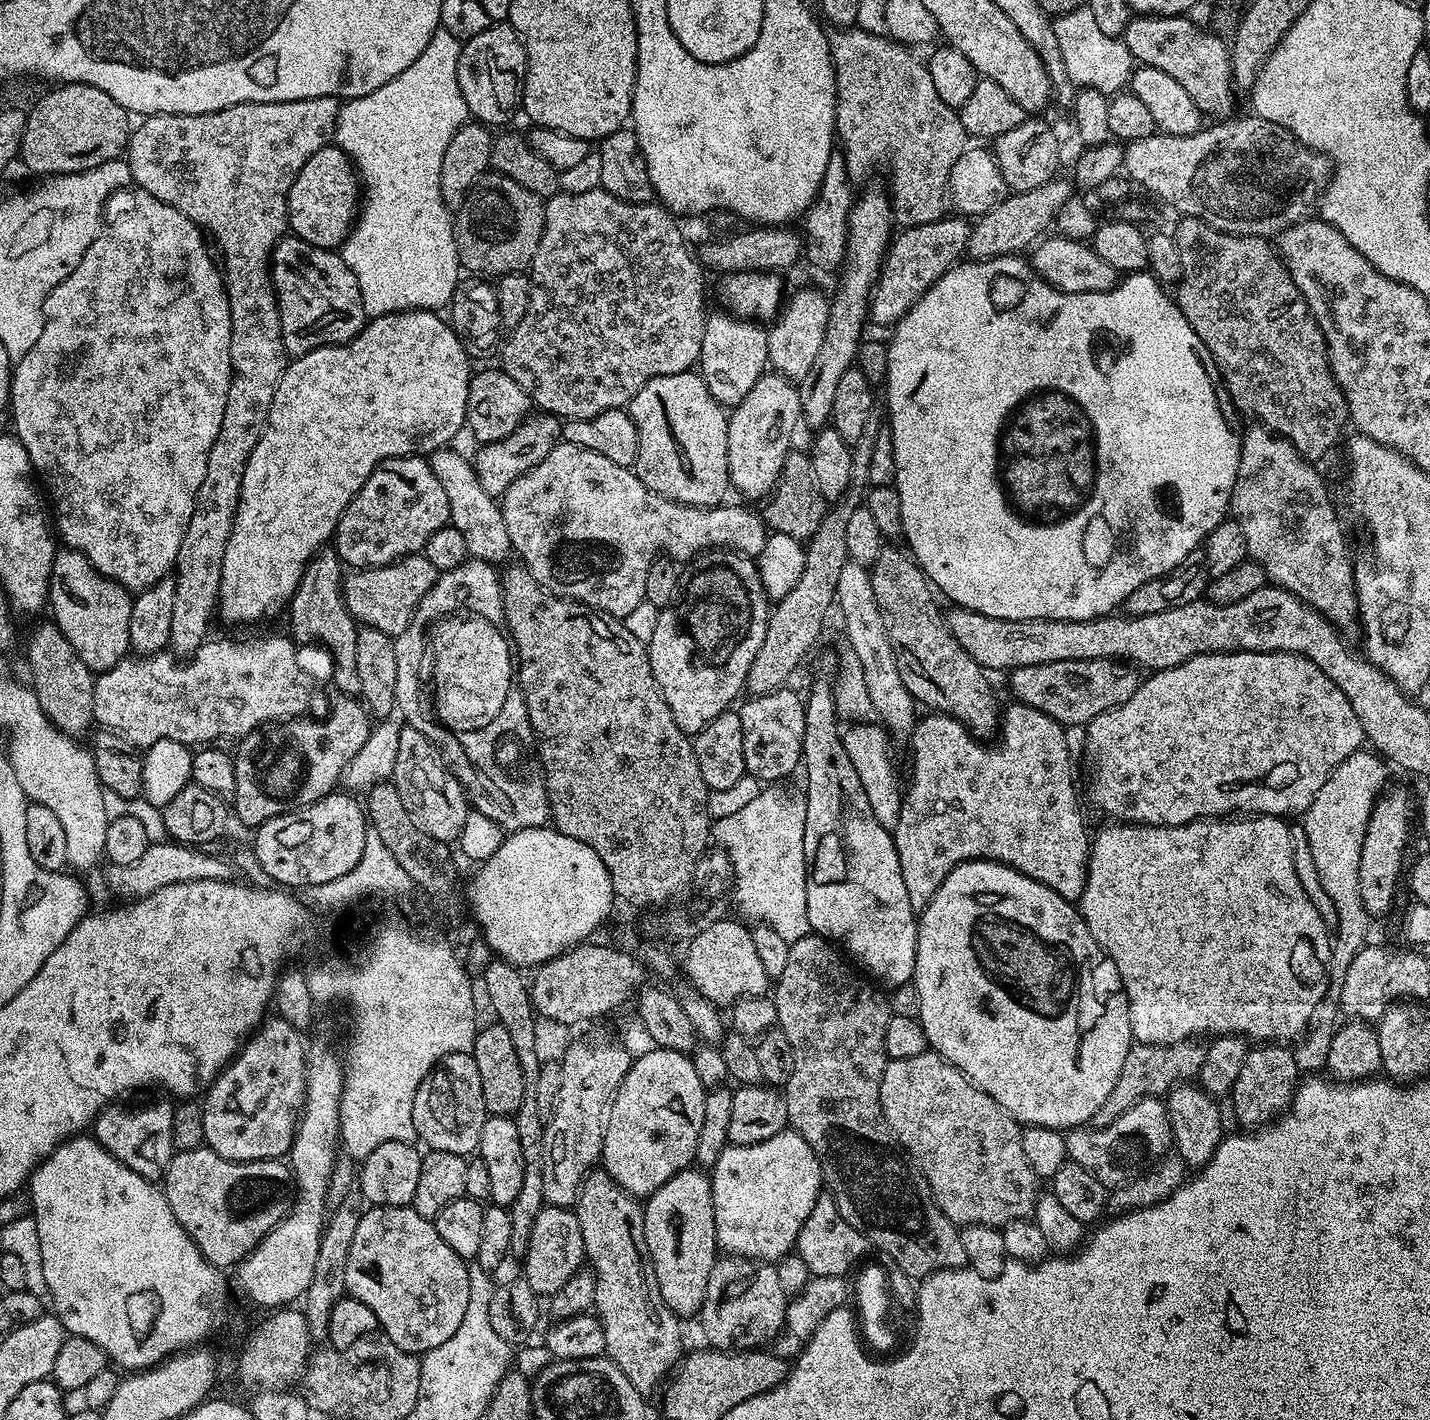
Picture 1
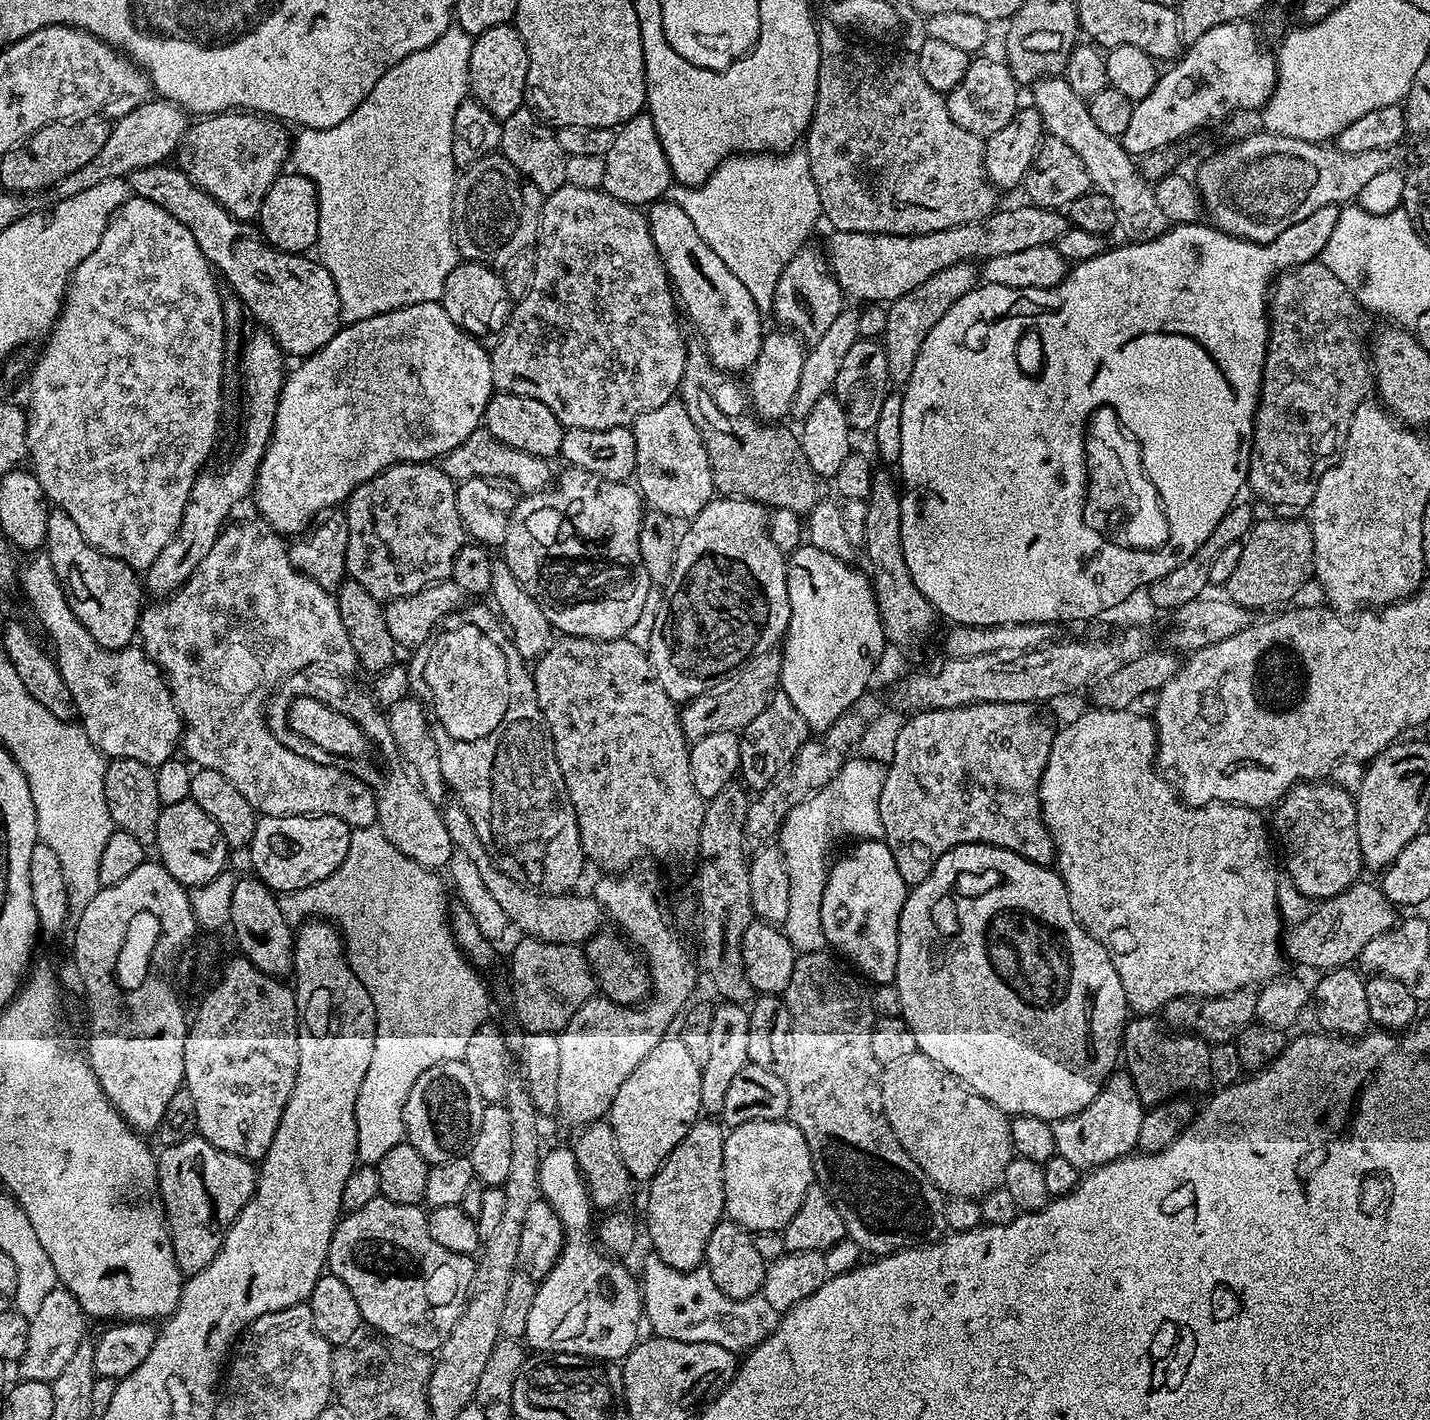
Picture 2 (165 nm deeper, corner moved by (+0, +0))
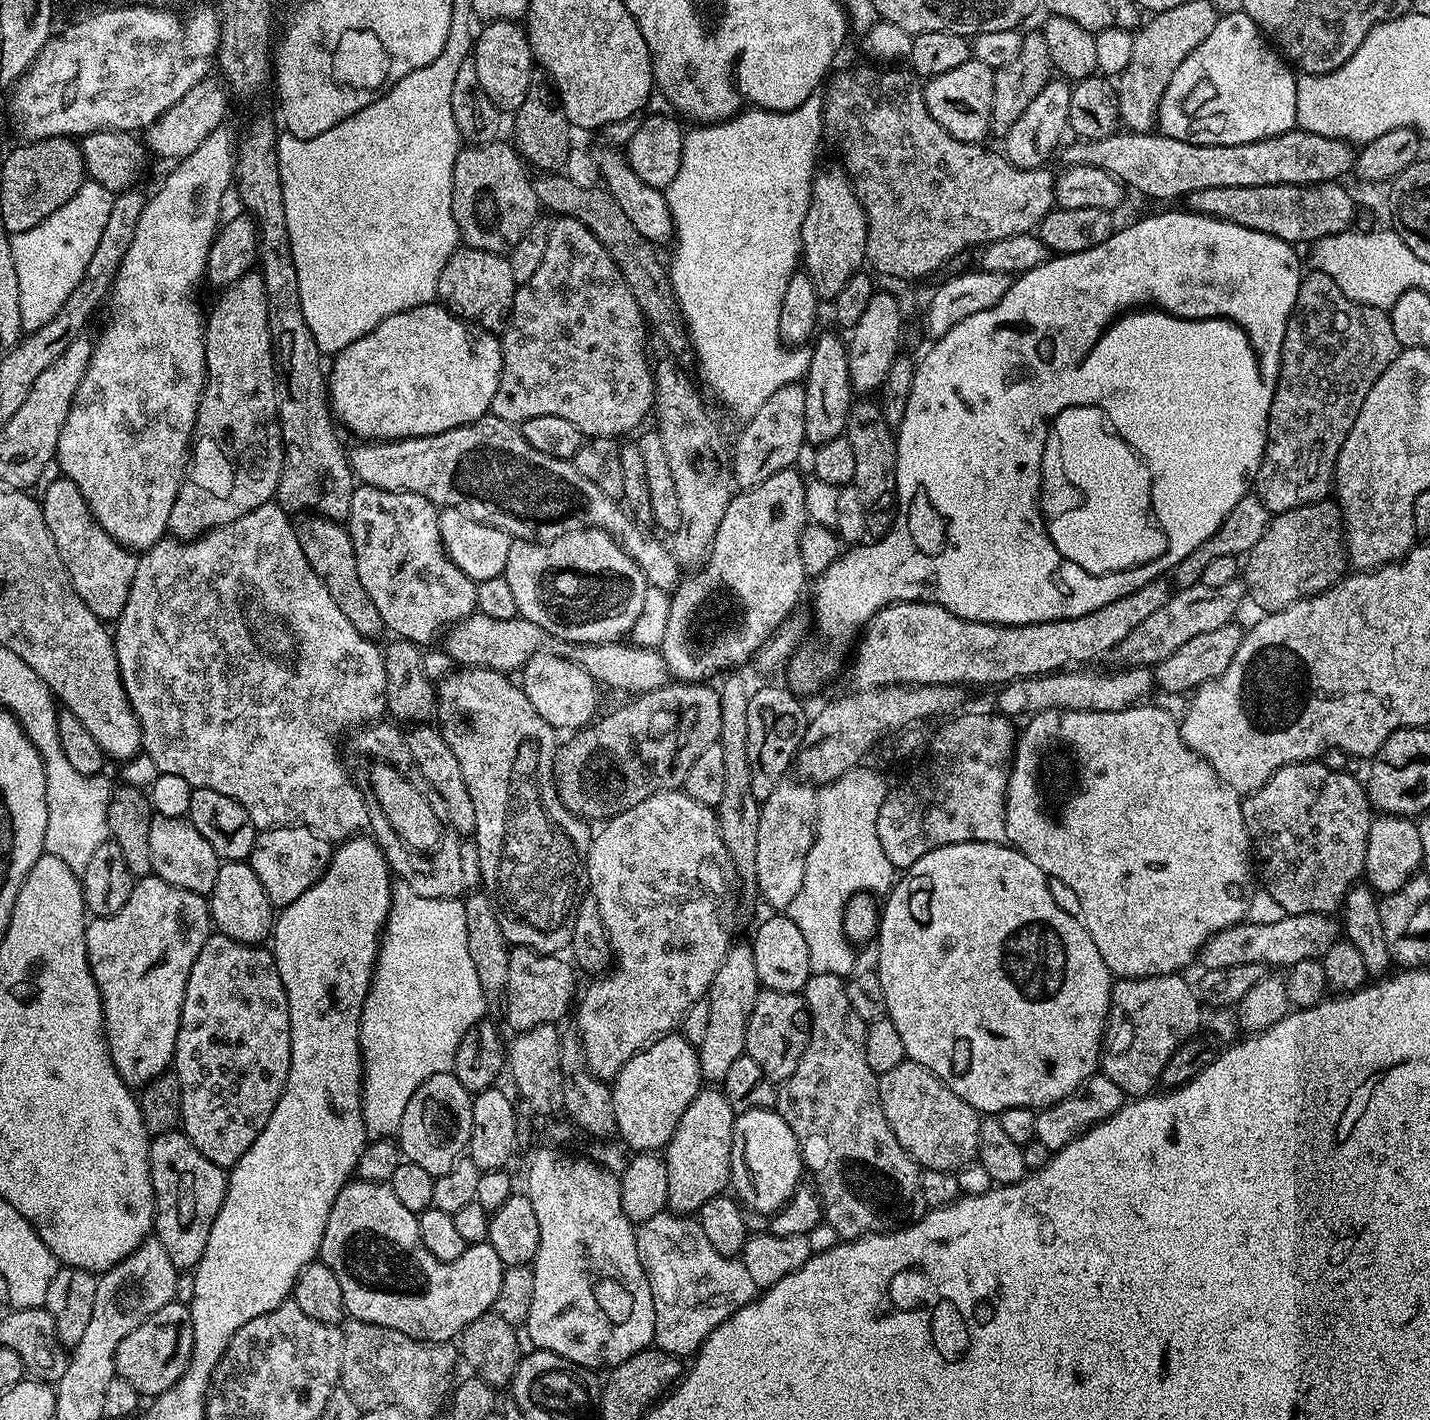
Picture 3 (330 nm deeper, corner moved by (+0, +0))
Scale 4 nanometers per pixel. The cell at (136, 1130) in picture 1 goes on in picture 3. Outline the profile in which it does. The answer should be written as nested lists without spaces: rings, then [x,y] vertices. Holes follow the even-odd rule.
[[[158,875],[139,877],[132,885],[130,898],[126,898],[126,906],[109,916],[98,916],[89,919],[86,924],[86,950],[88,951],[88,963],[92,965],[94,982],[98,986],[98,994],[104,1011],[104,1036],[108,1040],[110,1058],[118,1070],[118,1074],[124,1083],[129,1086],[143,1086],[158,1078],[163,1072],[169,1071],[176,1054],[176,1039],[178,1038],[178,1026],[182,1018],[182,1002],[186,994],[186,982],[202,946],[210,935],[210,904],[201,893],[191,892],[185,888],[174,886],[166,882]]]

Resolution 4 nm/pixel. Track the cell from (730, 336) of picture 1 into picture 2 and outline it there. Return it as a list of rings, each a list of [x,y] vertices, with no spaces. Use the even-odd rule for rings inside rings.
[[[665,198],[647,205],[646,215],[654,238],[654,246],[662,258],[675,295],[683,311],[685,308],[689,318],[700,327],[699,339],[713,366],[729,374],[747,373],[758,358],[758,350],[766,335],[765,317],[754,302],[754,298],[750,298],[750,290],[746,290],[746,286],[742,286],[742,281],[734,275],[734,270],[730,270],[730,266],[726,266],[726,262],[722,262],[722,258],[718,258],[718,254],[714,254],[710,246],[706,246],[702,234],[698,234],[698,226],[690,222],[690,214],[686,214],[686,210],[682,210],[682,206],[678,206],[675,199]]]

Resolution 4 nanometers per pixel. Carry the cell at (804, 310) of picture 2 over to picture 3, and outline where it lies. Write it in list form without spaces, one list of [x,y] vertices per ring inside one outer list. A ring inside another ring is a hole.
[[[821,167],[813,175],[812,197],[806,210],[806,222],[802,222],[800,235],[803,271],[812,279],[814,290],[824,302],[835,301],[838,290],[846,286],[846,282],[855,272],[861,271],[866,260],[864,251],[868,223],[864,208],[852,189],[848,173],[843,167],[835,167]]]

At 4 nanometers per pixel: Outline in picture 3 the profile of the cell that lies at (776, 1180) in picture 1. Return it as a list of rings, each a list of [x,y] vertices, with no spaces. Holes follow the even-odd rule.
[[[751,1108],[737,1115],[732,1131],[732,1179],[735,1195],[747,1207],[774,1213],[792,1197],[805,1171],[794,1130],[772,1108]]]

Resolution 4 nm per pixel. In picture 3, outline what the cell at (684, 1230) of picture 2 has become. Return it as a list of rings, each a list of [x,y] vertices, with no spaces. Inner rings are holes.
[[[716,1086],[701,1087],[700,1093],[686,1106],[686,1114],[678,1122],[672,1140],[663,1149],[668,1187],[668,1208],[677,1214],[696,1214],[710,1198],[721,1195],[732,1179],[732,1131],[737,1113],[730,1106],[723,1091]]]

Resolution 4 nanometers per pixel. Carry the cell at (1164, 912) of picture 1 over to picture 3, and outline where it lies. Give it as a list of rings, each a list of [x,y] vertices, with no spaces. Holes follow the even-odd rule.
[[[1133,706],[1123,708],[1117,712],[1066,712],[1057,710],[1055,712],[1036,713],[1025,723],[1028,725],[1024,729],[1022,727],[1019,729],[1016,746],[1012,754],[1012,762],[1008,769],[1008,794],[1004,797],[1004,825],[1006,826],[1007,843],[1011,847],[1018,849],[1022,854],[1026,854],[1026,858],[1030,858],[1030,862],[1034,862],[1034,866],[1038,866],[1038,870],[1042,870],[1045,876],[1053,881],[1061,880],[1072,891],[1072,896],[1076,899],[1077,906],[1080,907],[1080,912],[1078,911],[1079,919],[1082,921],[1085,930],[1090,934],[1090,938],[1094,938],[1094,946],[1098,946],[1098,954],[1102,954],[1102,962],[1106,962],[1106,966],[1113,977],[1130,980],[1142,978],[1143,976],[1171,976],[1179,973],[1184,970],[1180,968],[1186,967],[1191,960],[1193,963],[1199,957],[1201,948],[1215,932],[1221,932],[1230,926],[1241,923],[1248,915],[1250,892],[1250,887],[1248,888],[1248,871],[1251,873],[1254,868],[1253,861],[1250,859],[1248,831],[1244,825],[1242,810],[1240,809],[1242,803],[1241,793],[1235,792],[1229,784],[1221,782],[1214,769],[1194,750],[1190,750],[1190,746],[1186,746],[1186,742],[1180,734],[1180,725],[1175,715],[1172,717],[1164,708],[1144,707],[1148,706]]]

